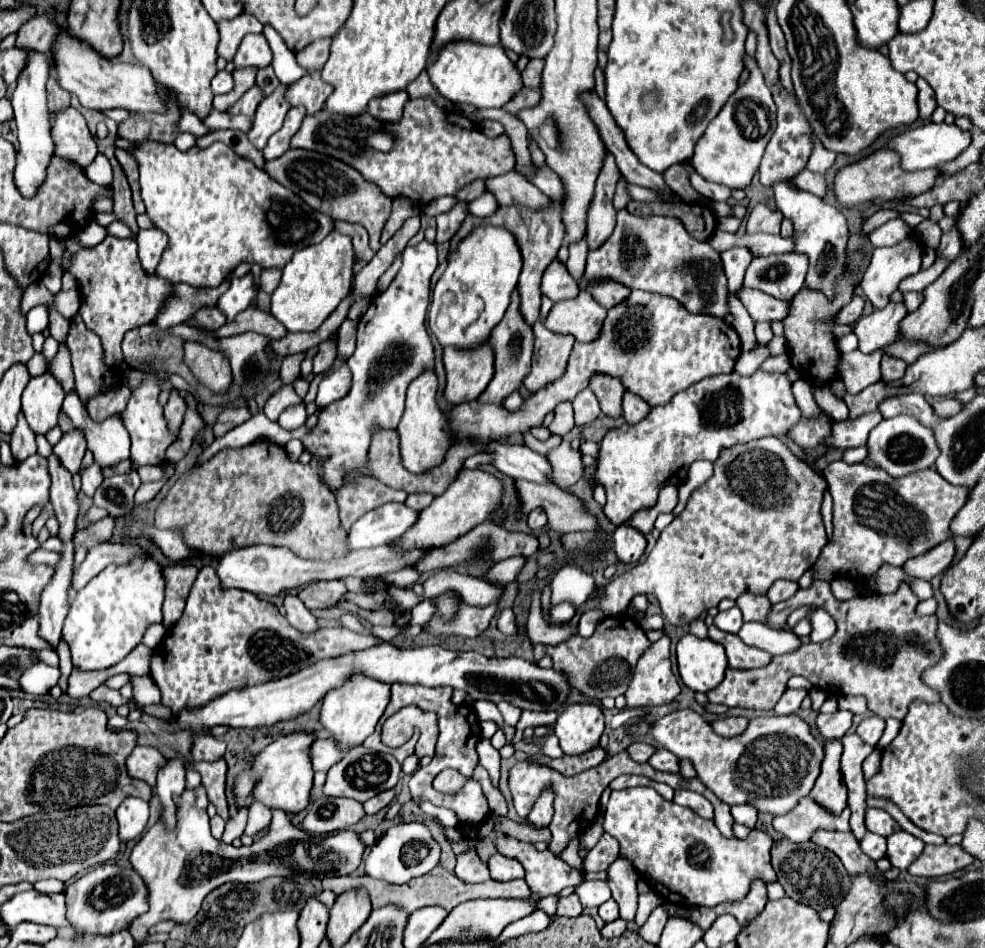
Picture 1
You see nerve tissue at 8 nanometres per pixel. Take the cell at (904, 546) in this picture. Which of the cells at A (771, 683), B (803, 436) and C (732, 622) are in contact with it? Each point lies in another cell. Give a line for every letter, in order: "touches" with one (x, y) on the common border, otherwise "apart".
A: touches (821, 580)
B: apart
C: apart

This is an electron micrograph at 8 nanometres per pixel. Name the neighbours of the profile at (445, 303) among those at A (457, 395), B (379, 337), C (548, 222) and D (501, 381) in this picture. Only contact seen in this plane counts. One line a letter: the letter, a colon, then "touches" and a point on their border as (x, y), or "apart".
A: touches (465, 348)
B: touches (427, 311)
C: touches (504, 228)
D: touches (503, 314)

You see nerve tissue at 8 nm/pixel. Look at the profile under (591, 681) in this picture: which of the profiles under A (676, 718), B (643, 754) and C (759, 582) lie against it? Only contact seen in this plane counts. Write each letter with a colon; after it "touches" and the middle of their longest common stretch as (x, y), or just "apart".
A: apart
B: apart
C: touches (615, 615)

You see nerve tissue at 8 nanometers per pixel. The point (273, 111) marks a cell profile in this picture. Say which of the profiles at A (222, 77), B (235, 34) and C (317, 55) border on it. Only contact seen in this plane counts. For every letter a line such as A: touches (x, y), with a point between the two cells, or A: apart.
A: apart
B: apart
C: apart

